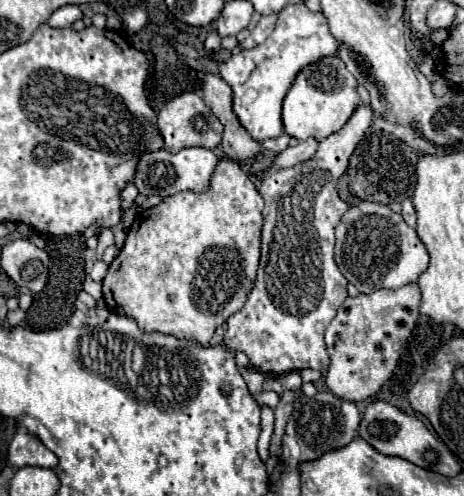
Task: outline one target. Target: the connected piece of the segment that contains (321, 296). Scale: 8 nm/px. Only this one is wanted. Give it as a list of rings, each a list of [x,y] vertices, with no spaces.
[[[358,106],[356,114],[346,122],[346,126],[324,140],[320,140],[318,152],[314,158],[300,166],[280,168],[280,170],[264,170],[260,196],[264,198],[264,226],[262,226],[262,258],[258,266],[258,274],[254,280],[254,288],[242,310],[232,314],[226,322],[224,344],[230,350],[240,350],[250,358],[250,366],[254,366],[262,374],[282,376],[288,372],[300,372],[304,368],[324,372],[330,364],[330,356],[324,344],[324,330],[336,316],[336,310],[348,298],[346,286],[348,280],[342,276],[334,262],[334,228],[338,226],[342,214],[348,210],[348,204],[338,196],[338,180],[348,168],[348,160],[364,136],[364,130],[372,124],[372,108]]]

